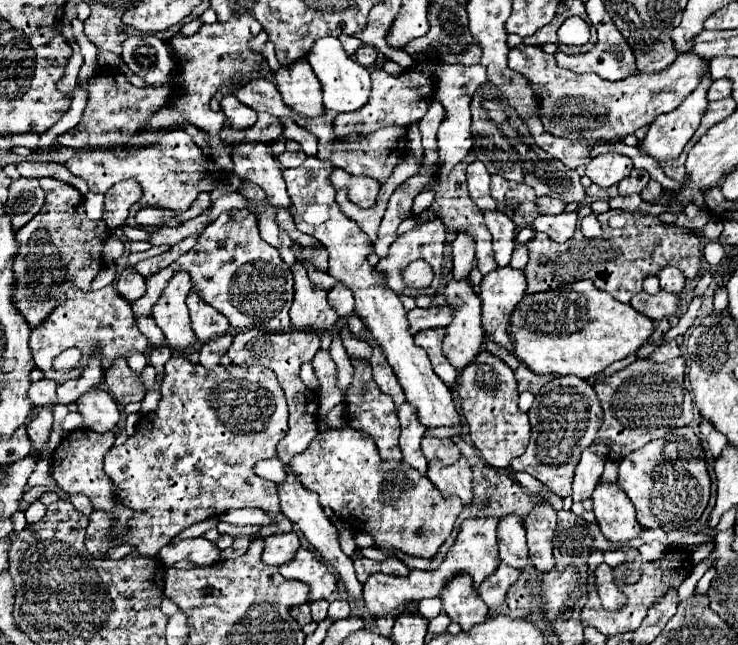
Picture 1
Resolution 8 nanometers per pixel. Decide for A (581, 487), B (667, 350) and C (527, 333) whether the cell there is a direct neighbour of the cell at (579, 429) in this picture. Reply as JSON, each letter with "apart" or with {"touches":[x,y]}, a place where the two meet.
{"A":{"touches":[575,471]},"B":"apart","C":{"touches":[573,375]}}

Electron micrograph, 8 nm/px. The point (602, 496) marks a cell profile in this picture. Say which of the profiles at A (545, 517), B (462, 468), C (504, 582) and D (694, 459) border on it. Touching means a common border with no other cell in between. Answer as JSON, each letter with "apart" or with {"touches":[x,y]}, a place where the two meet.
{"A":"apart","B":"apart","C":"apart","D":{"touches":[632,503]}}

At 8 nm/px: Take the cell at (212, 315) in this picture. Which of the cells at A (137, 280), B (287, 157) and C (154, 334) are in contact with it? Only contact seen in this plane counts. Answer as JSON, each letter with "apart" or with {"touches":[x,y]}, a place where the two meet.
{"A":"apart","B":"apart","C":"apart"}

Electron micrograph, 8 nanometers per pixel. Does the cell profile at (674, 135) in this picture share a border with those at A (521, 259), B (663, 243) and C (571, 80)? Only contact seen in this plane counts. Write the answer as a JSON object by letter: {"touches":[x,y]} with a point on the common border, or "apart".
{"A":"apart","B":"apart","C":{"touches":[683,99]}}

